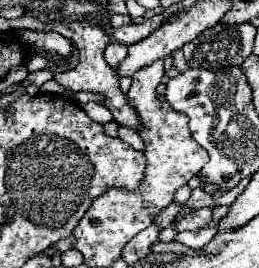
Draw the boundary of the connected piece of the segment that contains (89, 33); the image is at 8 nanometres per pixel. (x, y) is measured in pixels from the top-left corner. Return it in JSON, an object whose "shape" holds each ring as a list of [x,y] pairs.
{"shape":[[[62,21],[62,23],[50,23],[48,29],[60,33],[60,35],[64,35],[64,37],[68,37],[68,39],[76,45],[76,49],[78,49],[78,67],[68,69],[68,71],[64,71],[64,73],[58,73],[58,75],[54,77],[54,81],[60,83],[64,89],[70,89],[70,91],[102,93],[102,95],[106,97],[104,105],[112,111],[114,121],[116,121],[116,123],[122,123],[122,125],[128,125],[128,127],[132,127],[132,129],[138,129],[138,127],[140,127],[138,115],[136,115],[134,109],[128,105],[126,95],[118,89],[120,77],[114,75],[114,69],[104,61],[104,47],[110,43],[110,35],[102,29],[102,25],[96,23],[96,21]]]}

